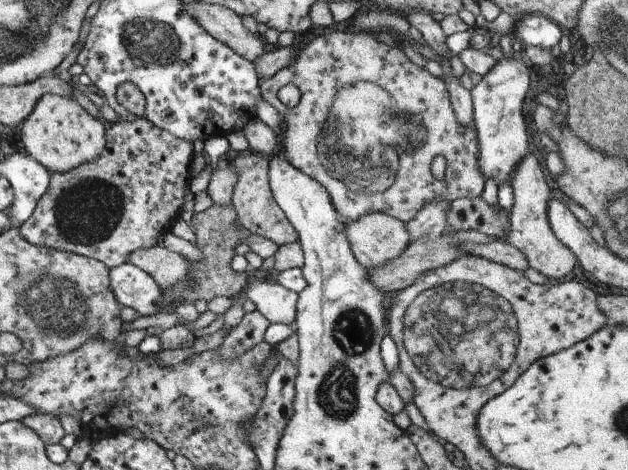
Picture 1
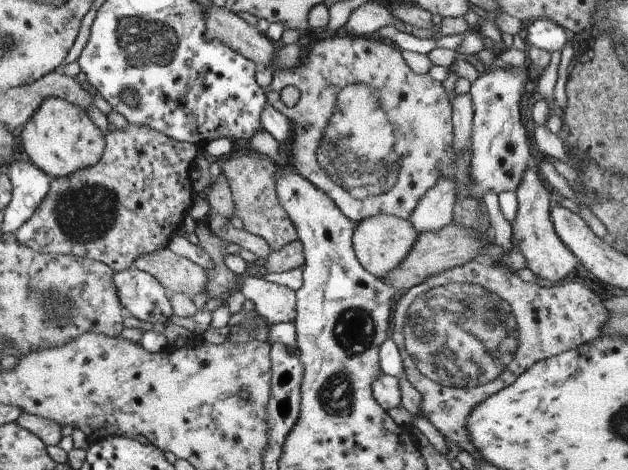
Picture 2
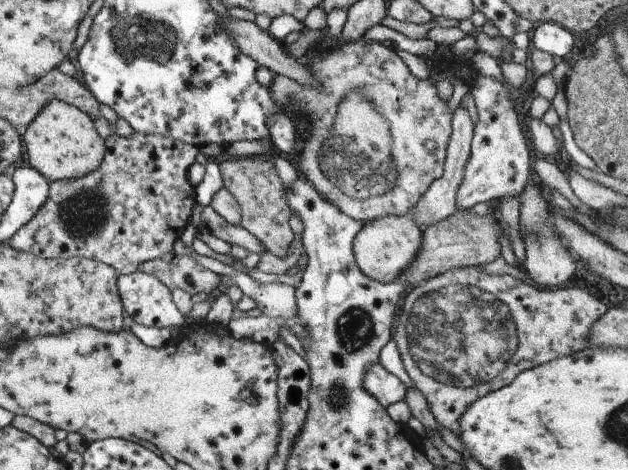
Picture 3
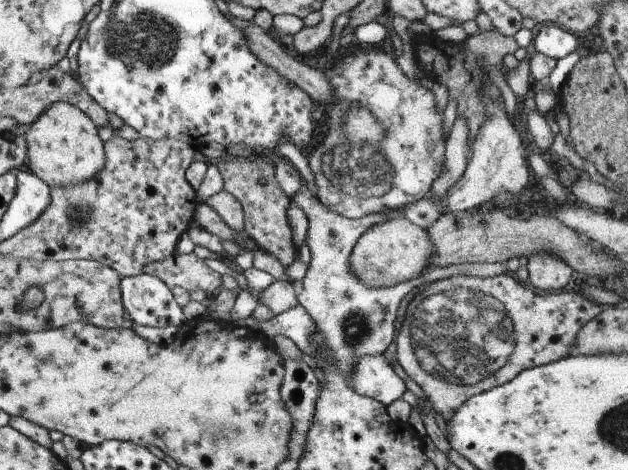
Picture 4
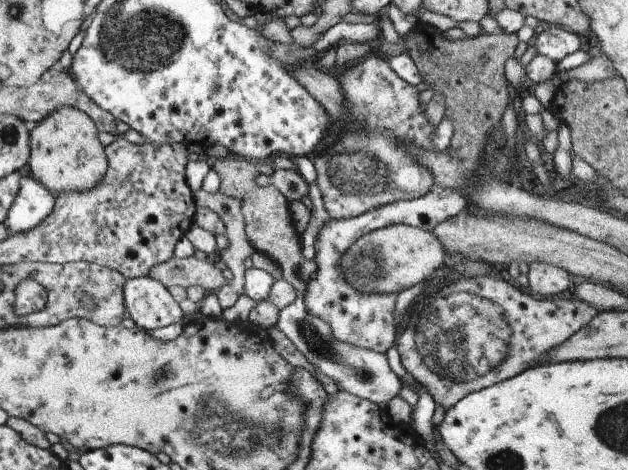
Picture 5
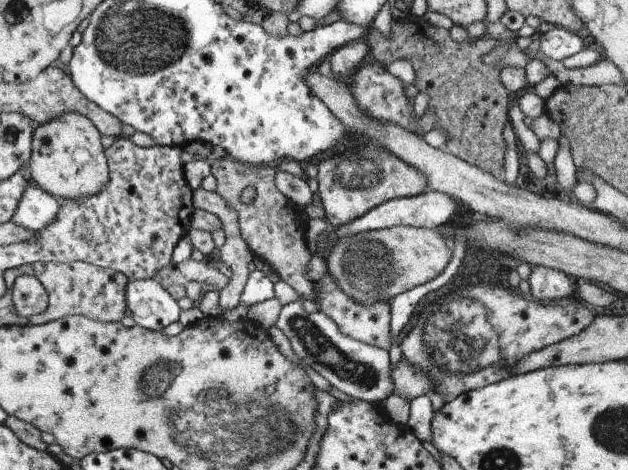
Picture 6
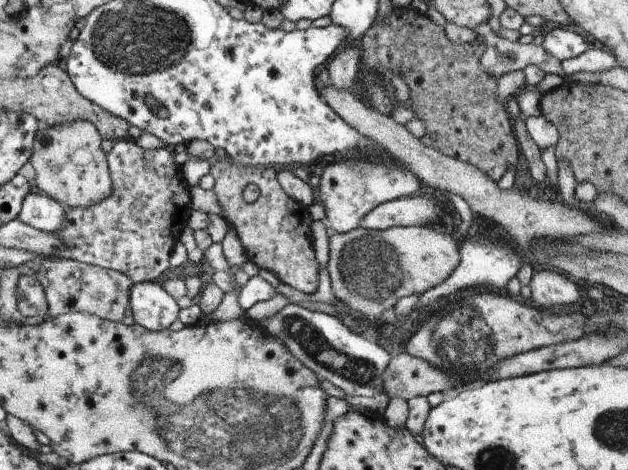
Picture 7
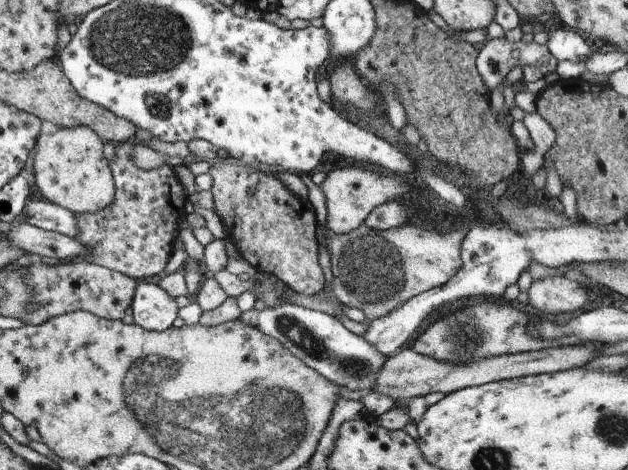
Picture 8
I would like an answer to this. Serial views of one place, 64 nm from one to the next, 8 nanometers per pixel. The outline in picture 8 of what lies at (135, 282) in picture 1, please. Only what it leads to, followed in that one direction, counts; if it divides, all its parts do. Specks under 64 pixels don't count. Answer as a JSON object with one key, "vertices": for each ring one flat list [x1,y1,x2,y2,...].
{"vertices":[[141,282,135,287,130,307,133,322,148,331,171,327,178,309,175,299,151,282]]}

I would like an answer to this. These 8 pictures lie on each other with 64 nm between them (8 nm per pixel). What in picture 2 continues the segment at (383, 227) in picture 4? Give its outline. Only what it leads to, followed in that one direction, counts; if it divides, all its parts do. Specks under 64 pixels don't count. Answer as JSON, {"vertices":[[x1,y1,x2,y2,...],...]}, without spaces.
{"vertices":[[377,214,355,223,351,238,352,250,357,262,365,272,374,278,383,280,385,274,389,274,405,256,409,254,417,240,417,234,409,220,397,216]]}

